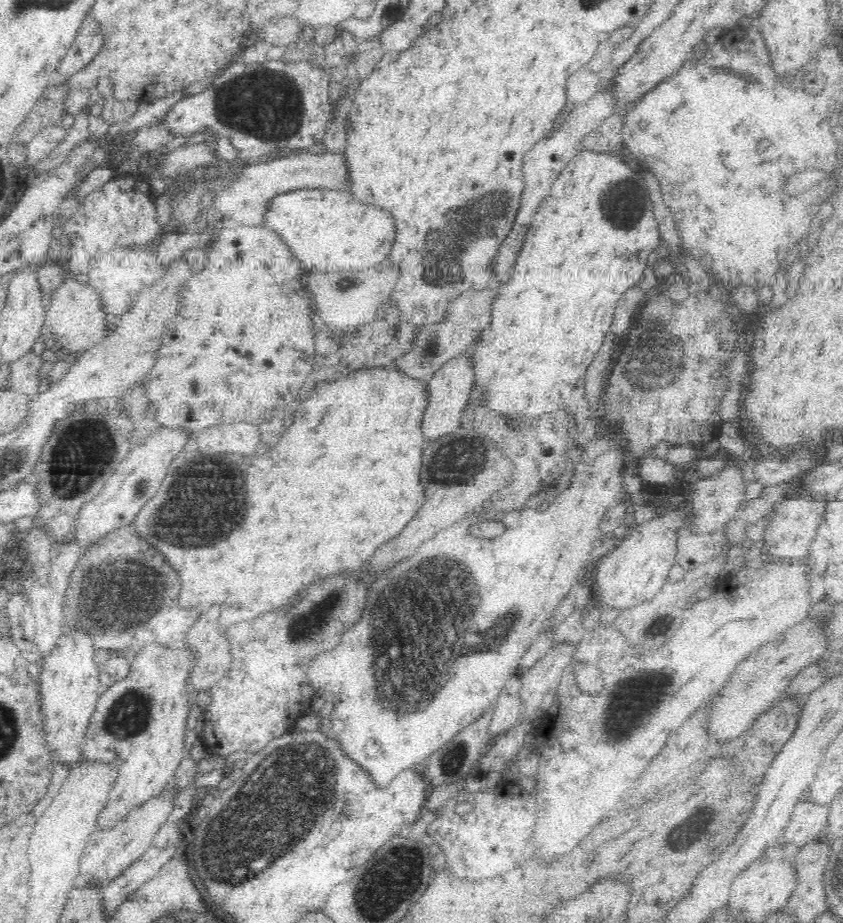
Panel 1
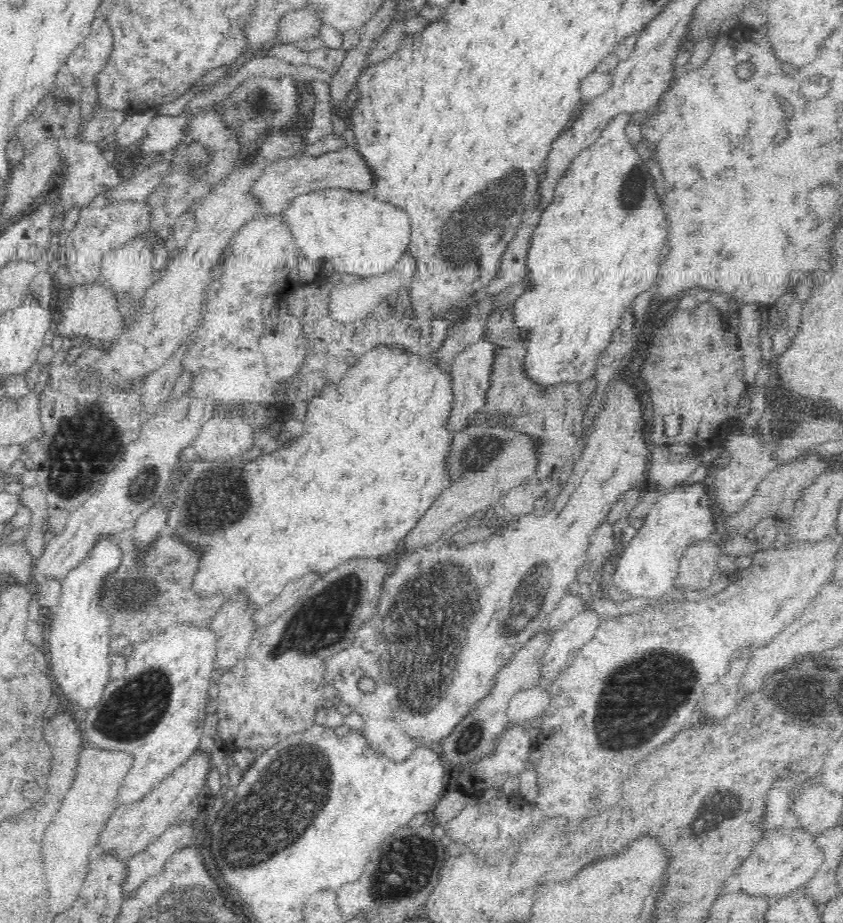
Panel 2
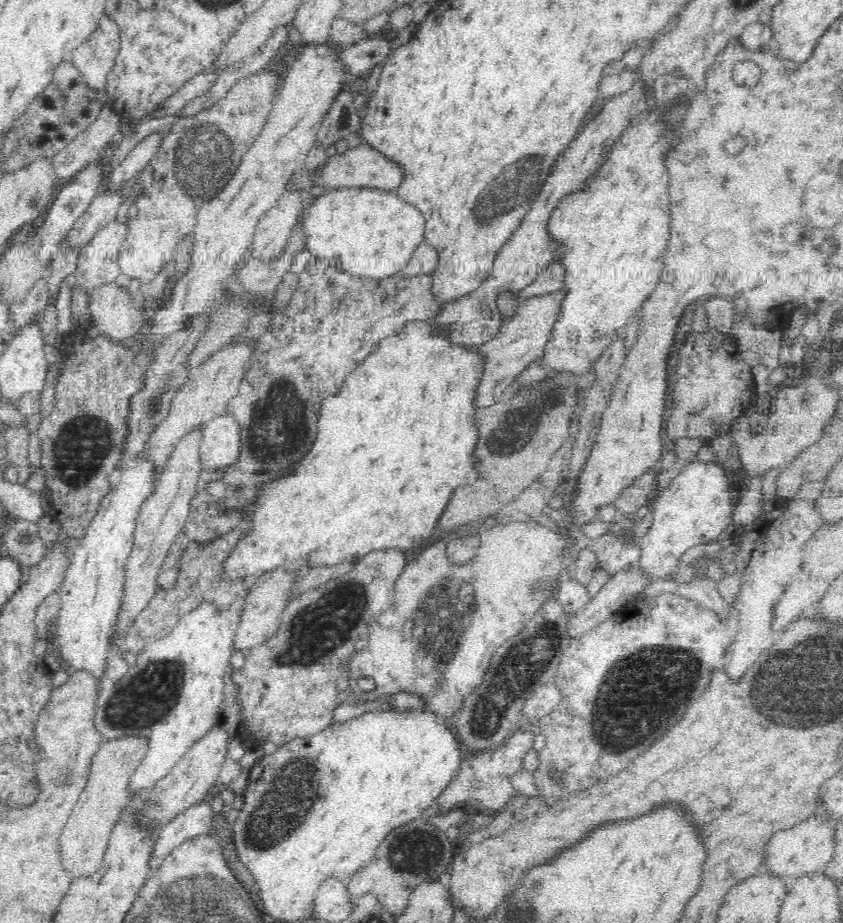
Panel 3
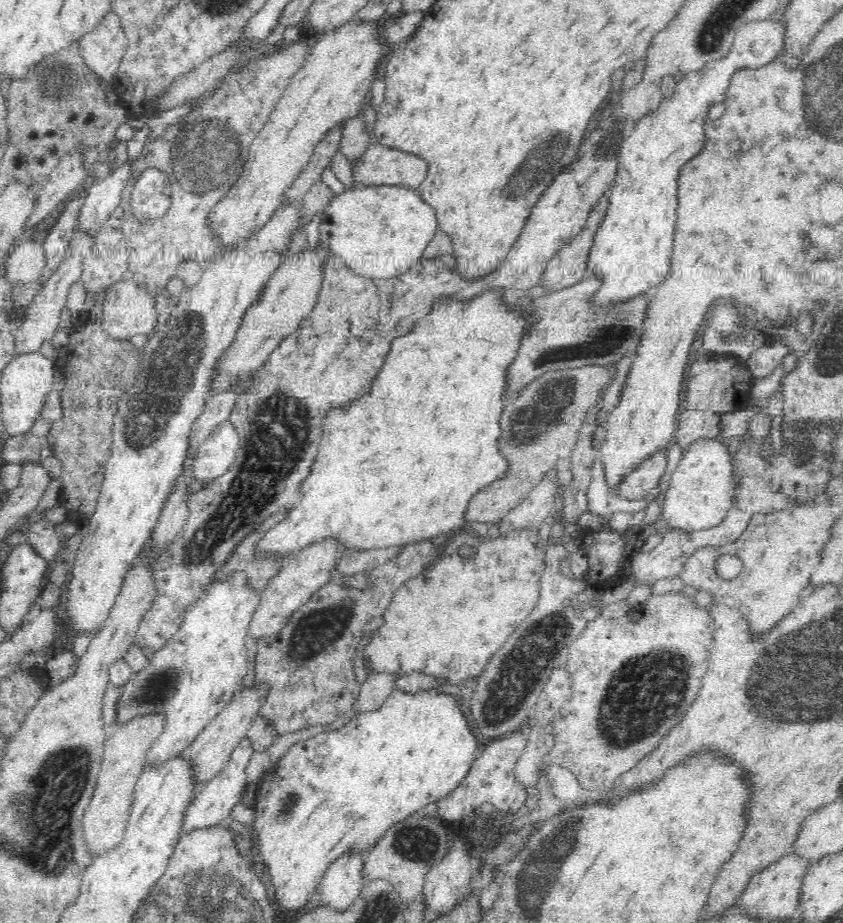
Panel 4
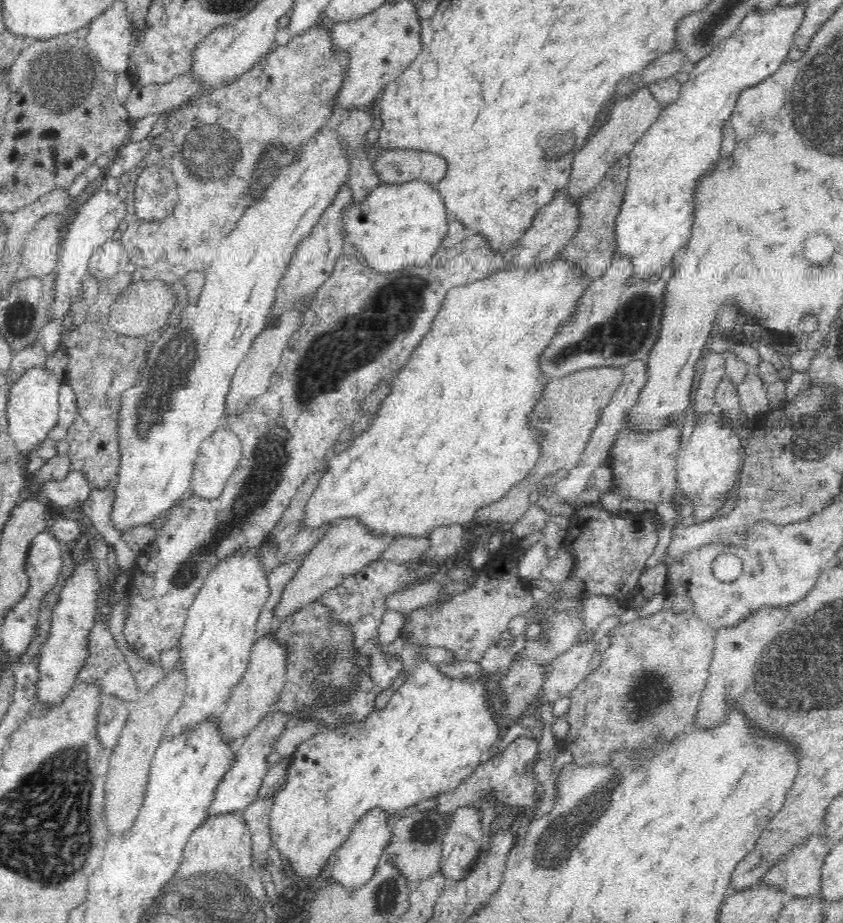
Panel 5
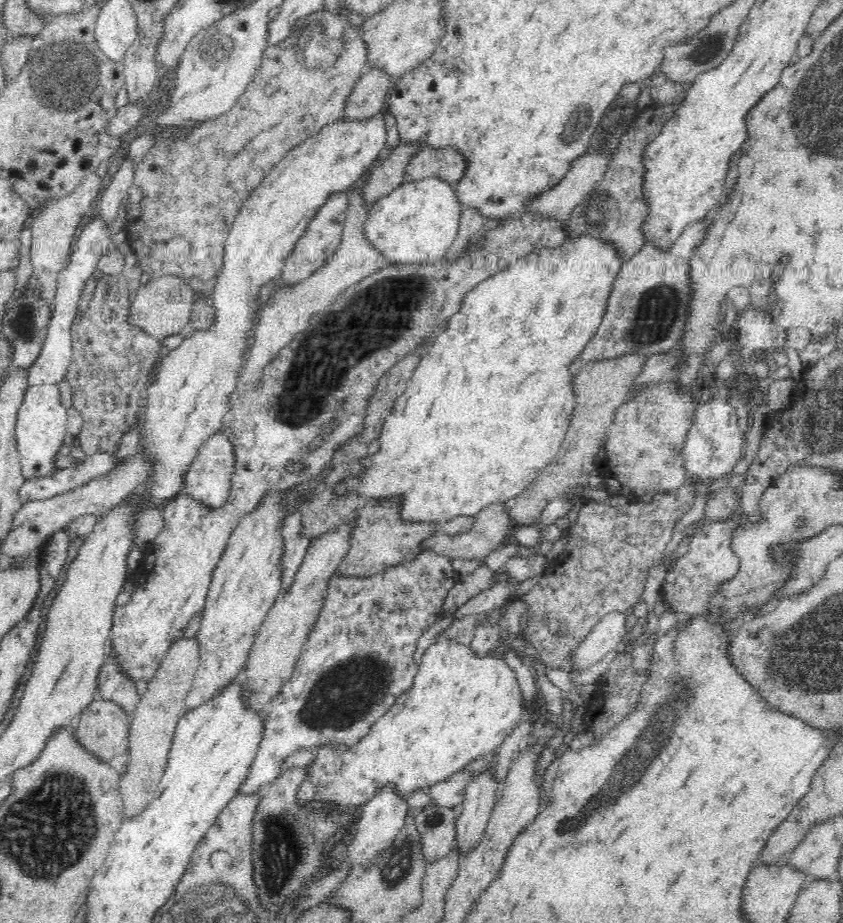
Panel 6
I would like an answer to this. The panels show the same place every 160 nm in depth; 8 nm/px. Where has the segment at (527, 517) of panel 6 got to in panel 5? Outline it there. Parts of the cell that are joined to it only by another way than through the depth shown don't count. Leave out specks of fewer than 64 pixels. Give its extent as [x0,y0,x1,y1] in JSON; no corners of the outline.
[473,367,623,524]

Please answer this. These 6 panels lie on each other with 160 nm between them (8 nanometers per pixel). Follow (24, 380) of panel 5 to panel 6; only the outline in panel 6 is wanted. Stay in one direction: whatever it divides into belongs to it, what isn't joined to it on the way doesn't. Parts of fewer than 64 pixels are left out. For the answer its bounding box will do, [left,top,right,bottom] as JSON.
[15,384,67,480]

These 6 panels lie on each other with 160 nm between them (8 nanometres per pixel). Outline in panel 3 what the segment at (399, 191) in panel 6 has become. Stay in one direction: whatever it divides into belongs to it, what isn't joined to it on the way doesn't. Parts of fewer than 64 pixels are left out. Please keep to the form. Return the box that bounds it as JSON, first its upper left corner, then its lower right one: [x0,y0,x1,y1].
[299,186,424,278]

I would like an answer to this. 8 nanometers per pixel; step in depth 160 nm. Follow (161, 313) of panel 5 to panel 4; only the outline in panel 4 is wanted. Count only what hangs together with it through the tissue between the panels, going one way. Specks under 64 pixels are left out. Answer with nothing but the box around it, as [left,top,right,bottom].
[101,280,158,339]

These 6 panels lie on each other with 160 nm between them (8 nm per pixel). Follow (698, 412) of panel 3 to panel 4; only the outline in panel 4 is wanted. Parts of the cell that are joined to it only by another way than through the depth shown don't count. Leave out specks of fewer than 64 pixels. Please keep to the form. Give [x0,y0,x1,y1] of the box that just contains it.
[684,352,753,414]

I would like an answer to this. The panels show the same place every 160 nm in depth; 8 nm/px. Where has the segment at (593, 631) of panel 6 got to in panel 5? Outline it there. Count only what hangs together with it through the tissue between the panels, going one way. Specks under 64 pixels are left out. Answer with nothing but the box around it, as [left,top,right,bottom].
[544,639,598,704]

